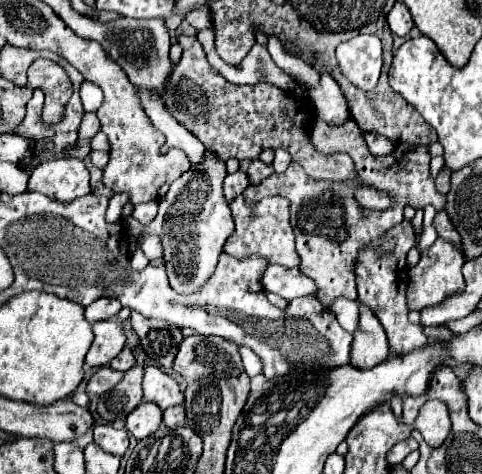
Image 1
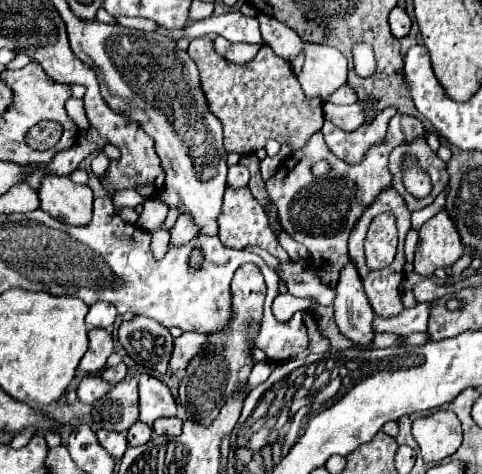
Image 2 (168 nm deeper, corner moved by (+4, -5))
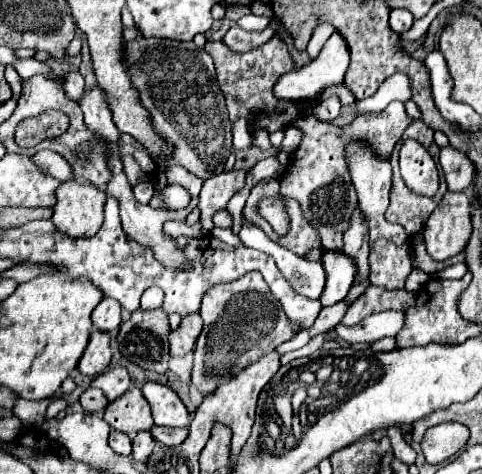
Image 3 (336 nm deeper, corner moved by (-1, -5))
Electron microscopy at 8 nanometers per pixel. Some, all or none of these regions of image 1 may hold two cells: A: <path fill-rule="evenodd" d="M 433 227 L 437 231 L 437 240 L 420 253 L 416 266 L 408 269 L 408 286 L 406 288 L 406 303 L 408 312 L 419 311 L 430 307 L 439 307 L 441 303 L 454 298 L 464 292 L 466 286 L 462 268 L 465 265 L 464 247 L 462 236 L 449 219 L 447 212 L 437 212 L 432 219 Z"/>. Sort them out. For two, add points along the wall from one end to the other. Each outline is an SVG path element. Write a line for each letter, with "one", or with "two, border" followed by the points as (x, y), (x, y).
A: two, border (438, 237), (452, 243), (463, 253)

